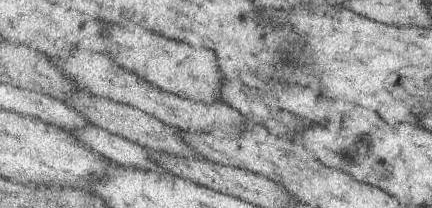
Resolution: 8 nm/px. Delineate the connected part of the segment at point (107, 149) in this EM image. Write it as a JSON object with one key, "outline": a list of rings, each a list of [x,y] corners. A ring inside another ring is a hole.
{"outline":[[[89,124],[85,128],[73,129],[70,132],[75,134],[83,144],[91,146],[91,150],[103,154],[113,164],[119,163],[127,168],[139,168],[139,170],[145,170],[145,172],[165,172],[148,155],[148,149],[100,126]]]}

